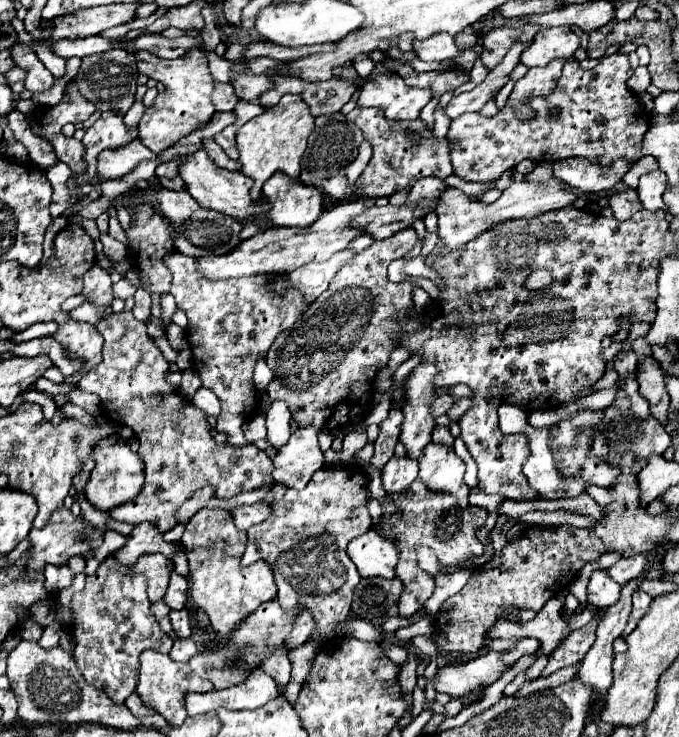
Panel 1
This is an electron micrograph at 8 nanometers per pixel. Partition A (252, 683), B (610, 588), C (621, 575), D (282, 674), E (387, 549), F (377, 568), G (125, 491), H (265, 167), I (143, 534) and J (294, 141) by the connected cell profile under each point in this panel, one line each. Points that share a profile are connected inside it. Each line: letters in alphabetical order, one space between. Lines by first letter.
A
B
C
D
E F
G
H J
I

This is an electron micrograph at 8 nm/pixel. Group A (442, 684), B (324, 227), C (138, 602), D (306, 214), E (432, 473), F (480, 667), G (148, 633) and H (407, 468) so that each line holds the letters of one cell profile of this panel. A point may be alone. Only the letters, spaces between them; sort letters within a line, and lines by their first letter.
A F
B
C G
D
E
H

